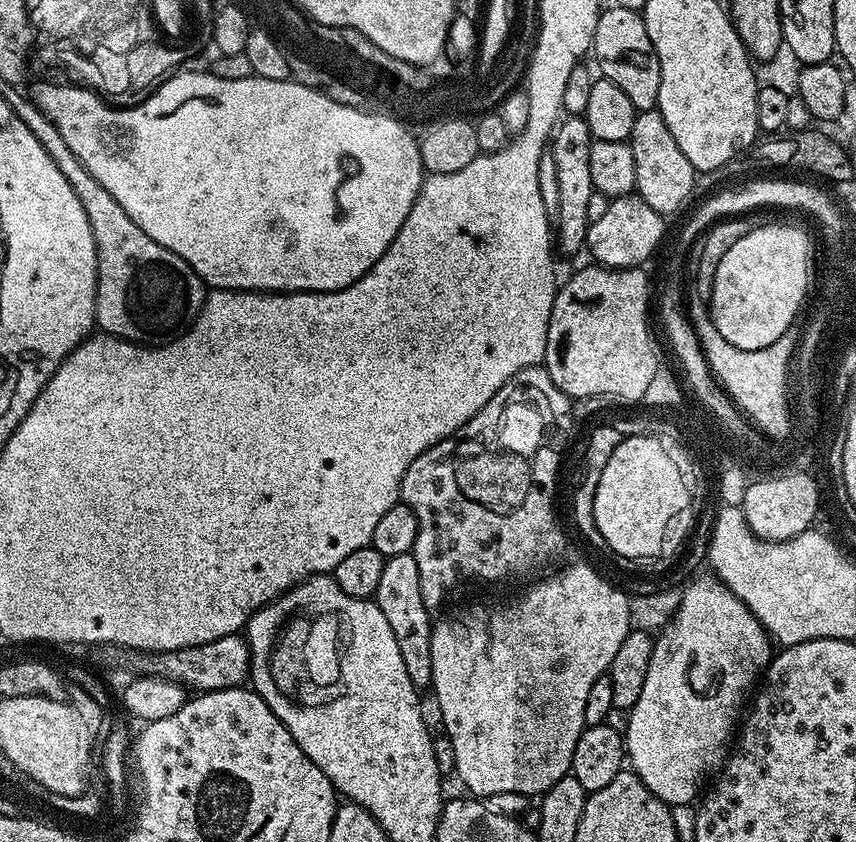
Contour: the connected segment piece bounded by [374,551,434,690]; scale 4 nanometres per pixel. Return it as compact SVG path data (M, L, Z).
M411 551L398 554L384 561L382 578L378 582L375 602L386 614L386 622L390 622L390 630L394 630L394 639L398 642L398 650L402 650L402 663L406 666L406 674L410 674L410 682L418 690L424 690L432 683L432 663L430 662L430 638L432 637L433 617L422 602L422 586L418 582L418 562Z

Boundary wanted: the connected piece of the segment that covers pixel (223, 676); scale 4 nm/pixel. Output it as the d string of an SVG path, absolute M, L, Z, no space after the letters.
M243 635L223 636L214 642L206 642L198 646L189 648L179 648L173 652L157 652L151 656L148 654L141 655L139 671L144 674L155 673L155 675L166 679L173 680L175 684L182 685L185 690L191 690L193 693L217 692L227 688L239 688L249 679L250 665L248 663L248 642Z

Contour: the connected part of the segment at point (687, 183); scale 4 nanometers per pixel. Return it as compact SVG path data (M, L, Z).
M659 110L637 112L630 143L634 150L635 195L642 197L650 210L665 218L671 217L671 212L678 211L687 202L698 179L696 169L686 154L678 150L678 142L674 142L674 134L670 134L670 126L666 126Z

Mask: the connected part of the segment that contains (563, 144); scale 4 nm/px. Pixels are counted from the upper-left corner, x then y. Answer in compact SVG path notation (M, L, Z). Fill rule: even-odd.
M568 116L557 123L550 141L550 154L554 158L554 170L558 170L559 205L558 216L554 219L554 240L564 252L576 252L585 247L588 238L588 225L590 223L586 214L586 202L590 202L593 192L590 182L590 146L592 145L592 131L583 116Z

